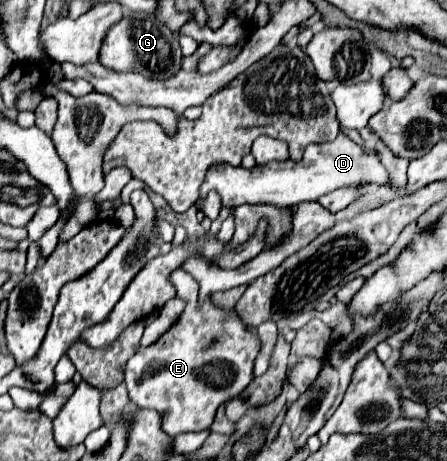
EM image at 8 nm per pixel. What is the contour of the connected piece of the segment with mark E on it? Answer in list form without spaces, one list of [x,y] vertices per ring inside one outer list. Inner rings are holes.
[[[176,268],[170,274],[170,282],[178,290],[178,296],[184,298],[188,304],[184,312],[180,314],[178,322],[172,324],[172,328],[160,336],[154,344],[140,348],[126,364],[126,376],[124,384],[128,386],[130,400],[140,408],[154,408],[164,418],[164,432],[170,436],[178,436],[182,432],[200,432],[212,426],[216,418],[216,410],[226,404],[232,398],[238,398],[248,384],[252,382],[254,374],[254,360],[262,348],[258,336],[250,332],[246,326],[242,326],[242,320],[228,310],[216,308],[210,300],[206,300],[198,308],[198,282],[184,272],[182,268]]]

